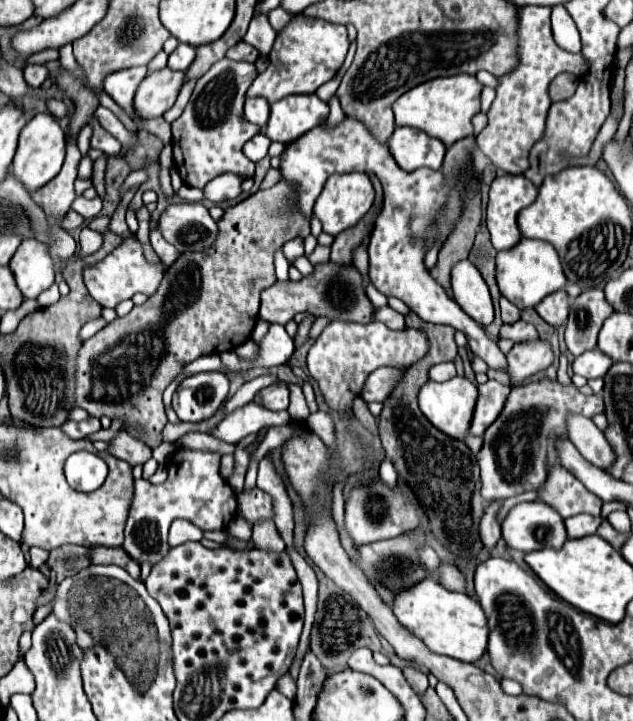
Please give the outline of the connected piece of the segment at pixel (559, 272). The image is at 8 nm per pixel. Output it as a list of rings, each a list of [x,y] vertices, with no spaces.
[[[521,239],[513,249],[497,253],[497,285],[503,297],[507,297],[519,309],[535,307],[543,297],[565,287],[567,279],[563,277],[563,269],[559,265],[559,257],[551,245],[535,239]]]

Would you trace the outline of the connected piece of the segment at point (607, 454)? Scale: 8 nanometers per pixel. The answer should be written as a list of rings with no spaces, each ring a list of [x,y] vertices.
[[[569,415],[567,437],[579,449],[579,453],[583,453],[583,457],[599,469],[607,469],[615,461],[613,449],[591,419],[583,415]]]

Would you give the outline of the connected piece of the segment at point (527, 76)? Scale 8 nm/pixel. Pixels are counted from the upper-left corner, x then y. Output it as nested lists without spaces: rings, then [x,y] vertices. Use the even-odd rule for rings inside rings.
[[[519,7],[519,67],[503,77],[499,77],[497,97],[489,111],[489,125],[477,135],[477,147],[483,155],[499,169],[519,175],[529,169],[529,151],[535,141],[541,139],[545,129],[547,111],[551,99],[547,93],[549,83],[559,73],[573,73],[583,77],[589,65],[583,61],[581,53],[567,53],[553,41],[551,33],[551,9],[547,7]]]

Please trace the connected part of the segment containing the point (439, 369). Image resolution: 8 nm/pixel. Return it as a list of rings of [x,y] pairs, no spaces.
[[[437,363],[429,369],[431,381],[447,381],[455,377],[455,365],[453,363]]]

